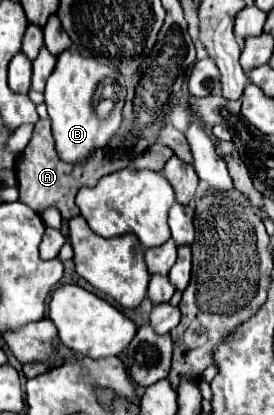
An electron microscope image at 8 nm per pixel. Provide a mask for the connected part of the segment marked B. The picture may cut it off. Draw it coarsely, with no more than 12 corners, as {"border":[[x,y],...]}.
{"border":[[74,48],[58,56],[46,82],[56,150],[86,162],[122,122],[122,100],[108,120],[92,96],[114,68]]}

